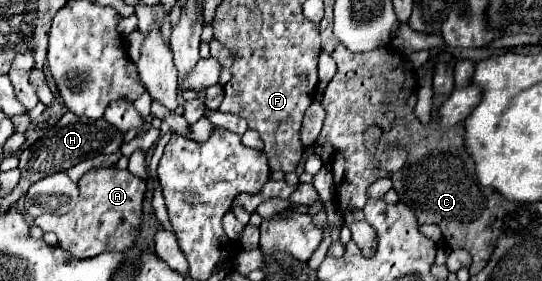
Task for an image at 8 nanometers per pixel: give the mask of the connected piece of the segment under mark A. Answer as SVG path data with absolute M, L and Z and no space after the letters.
M96 167L84 173L78 181L78 205L66 215L40 215L34 225L58 235L58 245L76 259L88 259L104 251L124 251L134 245L136 229L142 215L142 199L146 181L132 175L128 169Z

